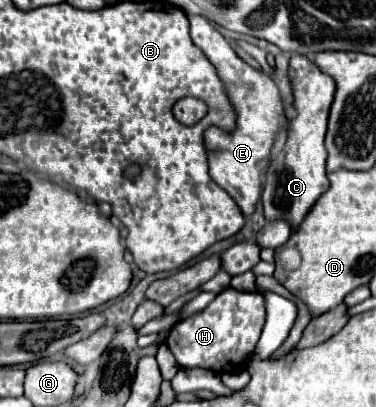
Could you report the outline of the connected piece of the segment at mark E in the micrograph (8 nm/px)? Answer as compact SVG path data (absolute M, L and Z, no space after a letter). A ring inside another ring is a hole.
M191 17L189 21L193 43L215 65L219 77L227 87L229 99L235 105L235 111L239 113L237 129L233 133L225 133L219 127L209 127L205 131L205 143L209 151L209 175L235 199L243 215L249 217L261 197L261 175L269 167L271 149L277 139L277 133L285 127L285 109L281 103L281 93L267 73L247 65L243 59L237 57L225 37L213 27L213 23L209 23L205 17Z

